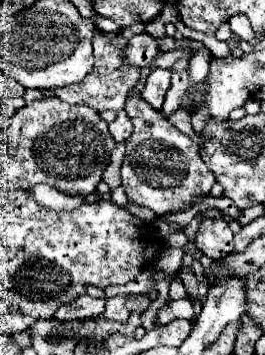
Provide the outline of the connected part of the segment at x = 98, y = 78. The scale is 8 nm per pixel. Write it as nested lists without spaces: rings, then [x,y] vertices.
[[[97,31],[97,35],[92,39],[95,64],[93,69],[89,71],[89,75],[85,75],[85,79],[81,83],[73,85],[73,87],[53,89],[53,95],[57,95],[57,99],[61,99],[63,103],[69,103],[69,105],[87,105],[87,107],[91,107],[95,111],[105,111],[105,109],[121,111],[125,107],[127,93],[141,79],[141,71],[123,61],[125,43],[127,43],[127,39],[123,35],[119,35],[119,33]]]

